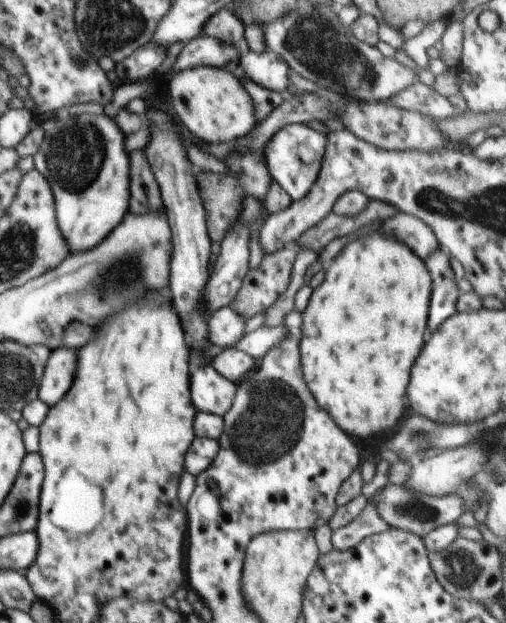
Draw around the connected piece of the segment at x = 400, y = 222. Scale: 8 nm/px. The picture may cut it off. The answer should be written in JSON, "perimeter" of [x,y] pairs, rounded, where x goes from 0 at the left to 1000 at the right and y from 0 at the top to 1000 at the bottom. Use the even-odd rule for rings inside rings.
{"perimeter":[[[783,342],[779,348],[763,352],[755,371],[767,380],[779,380],[818,400],[818,406],[834,416],[842,416],[864,395],[860,374],[842,361],[840,355],[826,352],[820,345],[802,342]]]}

